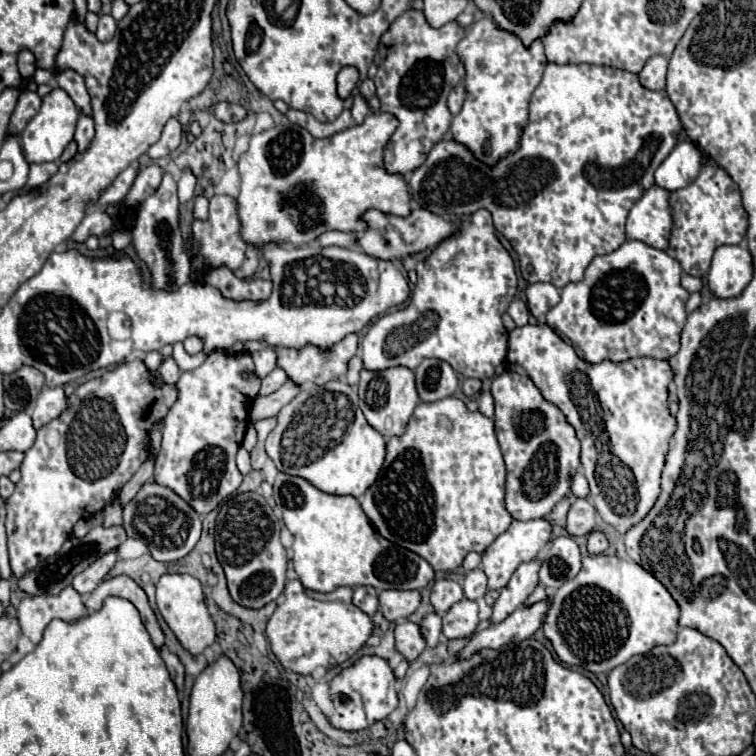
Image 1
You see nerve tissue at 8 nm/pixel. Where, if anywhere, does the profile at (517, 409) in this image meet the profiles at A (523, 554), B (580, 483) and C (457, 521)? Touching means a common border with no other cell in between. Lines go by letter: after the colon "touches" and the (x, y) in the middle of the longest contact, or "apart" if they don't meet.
A: touches (530, 519)
B: touches (570, 482)
C: touches (503, 467)

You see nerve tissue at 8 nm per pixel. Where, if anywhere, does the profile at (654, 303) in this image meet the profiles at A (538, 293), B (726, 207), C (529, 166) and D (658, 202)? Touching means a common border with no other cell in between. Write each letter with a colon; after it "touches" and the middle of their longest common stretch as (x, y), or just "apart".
A: touches (555, 304)
B: touches (675, 259)
C: touches (590, 263)
D: touches (646, 244)

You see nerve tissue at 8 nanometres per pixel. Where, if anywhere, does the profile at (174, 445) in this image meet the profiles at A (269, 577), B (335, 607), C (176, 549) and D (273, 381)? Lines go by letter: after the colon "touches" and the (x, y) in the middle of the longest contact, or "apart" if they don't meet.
A: touches (227, 498)
B: apart
C: touches (178, 496)
D: touches (259, 388)

